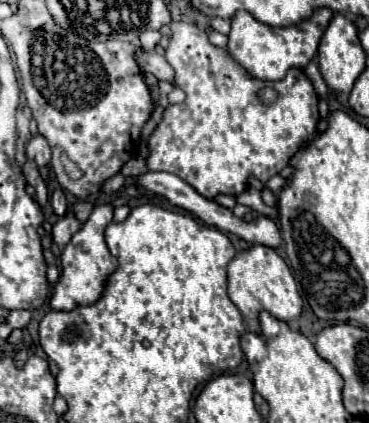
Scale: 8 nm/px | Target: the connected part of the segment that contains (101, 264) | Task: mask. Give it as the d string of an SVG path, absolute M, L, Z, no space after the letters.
M101 204L95 206L89 220L83 224L83 228L73 234L69 244L61 250L61 278L53 288L51 296L51 306L53 310L63 310L69 312L75 306L89 306L95 304L105 290L105 284L109 276L117 270L119 262L115 256L111 256L107 244L105 244L105 228L113 218L113 206L111 204Z

